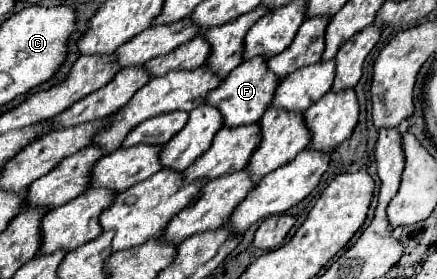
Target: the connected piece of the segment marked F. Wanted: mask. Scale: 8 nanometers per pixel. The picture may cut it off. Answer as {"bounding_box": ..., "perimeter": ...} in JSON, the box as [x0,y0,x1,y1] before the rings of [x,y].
{"bounding_box":[206,58,280,126],"perimeter":[[[252,58],[252,62],[242,62],[238,68],[234,68],[228,78],[208,94],[206,104],[222,112],[226,126],[252,124],[258,122],[266,112],[268,102],[272,102],[272,90],[276,90],[278,82],[280,78],[276,78],[276,74],[268,74],[268,64],[264,58]]]}

